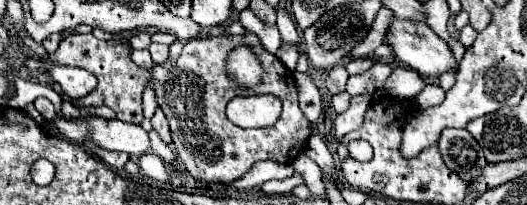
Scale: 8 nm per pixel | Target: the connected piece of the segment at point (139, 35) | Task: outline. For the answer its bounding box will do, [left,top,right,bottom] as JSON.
[130,30,150,50]

